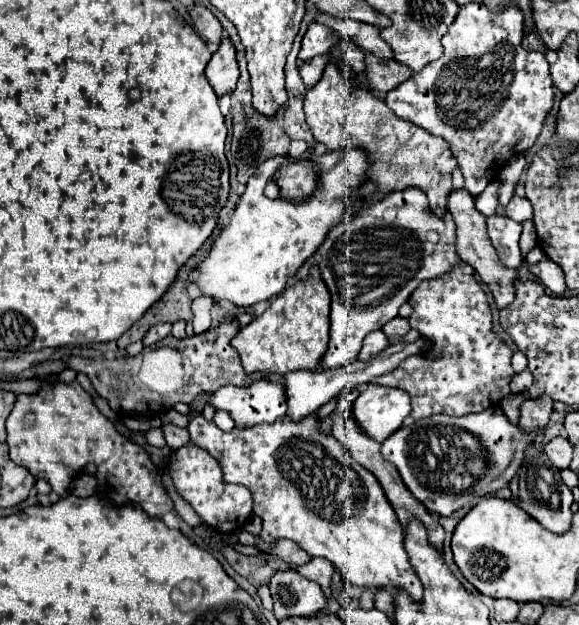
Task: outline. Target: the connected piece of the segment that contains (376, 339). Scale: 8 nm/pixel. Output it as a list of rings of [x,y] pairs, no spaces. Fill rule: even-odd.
[[[378,329],[376,333],[370,333],[366,339],[364,339],[364,345],[358,353],[358,361],[368,361],[372,357],[376,357],[380,353],[380,349],[386,349],[388,347],[388,337]]]

